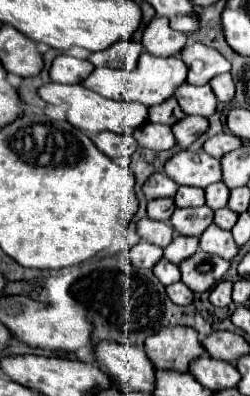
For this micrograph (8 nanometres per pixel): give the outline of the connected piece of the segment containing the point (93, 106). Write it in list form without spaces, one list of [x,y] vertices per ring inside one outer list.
[[[49,82],[45,86],[39,88],[39,96],[53,106],[65,106],[67,108],[67,120],[81,130],[89,130],[93,132],[103,132],[103,130],[111,130],[111,132],[119,132],[119,134],[133,134],[135,128],[143,126],[147,122],[147,106],[139,104],[139,102],[117,102],[117,100],[107,100],[87,88],[83,88],[81,84],[57,84],[57,82]]]

